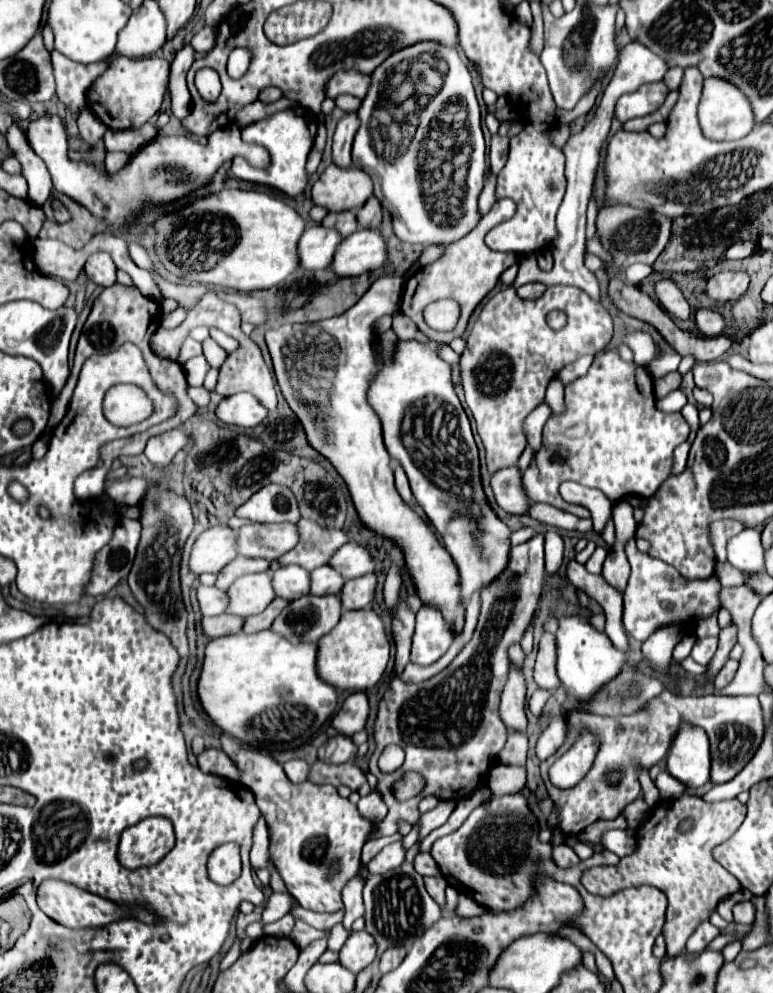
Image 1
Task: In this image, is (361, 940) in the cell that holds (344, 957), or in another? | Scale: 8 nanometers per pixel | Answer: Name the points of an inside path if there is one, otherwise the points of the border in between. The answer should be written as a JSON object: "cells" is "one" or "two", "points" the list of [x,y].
{"cells":"one","points":[[353,949]]}

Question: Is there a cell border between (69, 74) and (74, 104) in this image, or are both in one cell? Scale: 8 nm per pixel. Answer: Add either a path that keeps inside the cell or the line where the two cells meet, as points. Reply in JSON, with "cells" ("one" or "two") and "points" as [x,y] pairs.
{"cells":"one","points":[[75,89]]}

